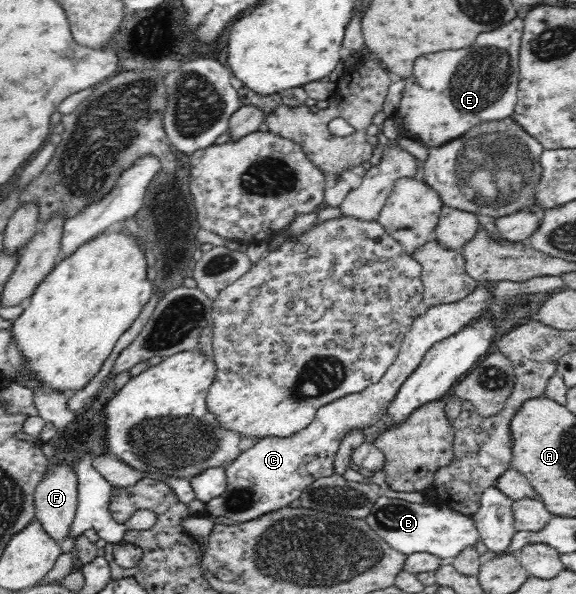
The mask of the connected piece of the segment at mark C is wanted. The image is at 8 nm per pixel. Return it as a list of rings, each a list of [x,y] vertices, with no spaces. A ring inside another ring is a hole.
[[[480,286],[457,303],[430,307],[411,325],[411,329],[403,338],[394,364],[390,365],[377,383],[368,385],[363,391],[350,393],[323,405],[318,409],[314,420],[291,437],[269,436],[257,440],[227,467],[228,482],[224,493],[204,502],[201,516],[209,518],[212,522],[220,517],[225,517],[236,524],[252,521],[266,513],[289,506],[295,499],[300,499],[308,485],[319,478],[335,474],[334,459],[343,437],[355,429],[372,428],[379,419],[383,419],[399,388],[419,367],[427,351],[438,341],[455,335],[459,329],[471,324],[471,321],[478,319],[483,311],[493,309],[491,292],[489,287]]]

